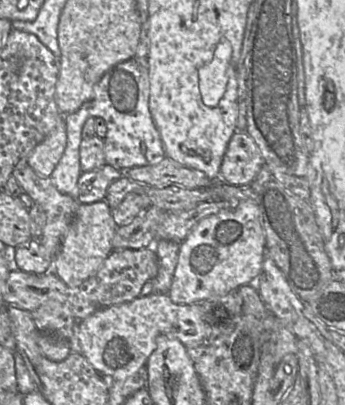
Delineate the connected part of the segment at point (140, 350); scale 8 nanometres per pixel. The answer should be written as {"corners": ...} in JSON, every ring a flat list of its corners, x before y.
{"corners":[[149,293,126,303,113,305,79,320,81,354,107,380,124,381,133,376,156,349,156,338,166,335,178,339,187,348,207,344,211,332,204,321,200,303,176,304,168,293]]}

